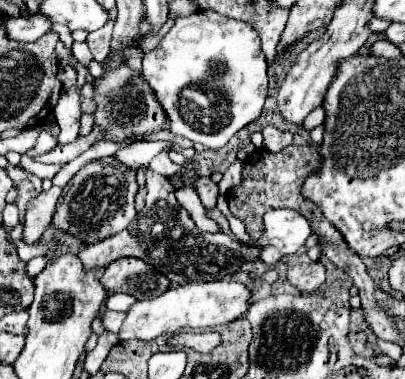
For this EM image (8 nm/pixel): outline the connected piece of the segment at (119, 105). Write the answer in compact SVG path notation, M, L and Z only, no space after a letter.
M109 57L101 61L103 77L93 79L95 91L93 101L97 103L97 109L93 113L95 125L93 131L87 135L89 141L113 141L123 143L125 139L141 139L143 135L151 131L161 131L165 125L165 111L155 99L149 83L143 79L141 71L133 71L127 63L121 63L119 67L107 65Z

